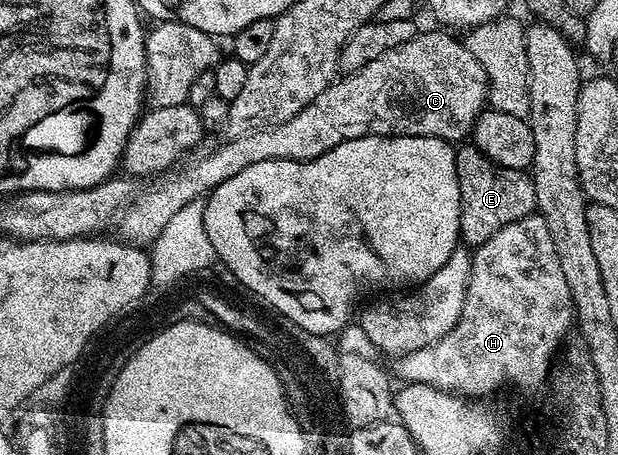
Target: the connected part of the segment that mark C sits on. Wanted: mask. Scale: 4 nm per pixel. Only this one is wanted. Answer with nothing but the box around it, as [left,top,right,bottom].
[120,31,487,247]

